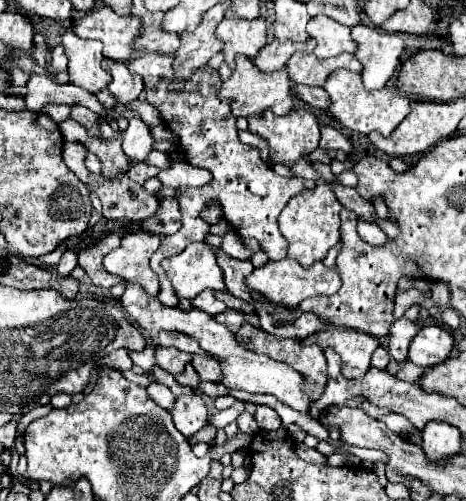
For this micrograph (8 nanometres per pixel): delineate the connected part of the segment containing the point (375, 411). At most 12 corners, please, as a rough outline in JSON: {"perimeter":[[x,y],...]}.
{"perimeter":[[361,403],[361,409],[391,431],[421,443],[421,433],[401,415]]}

